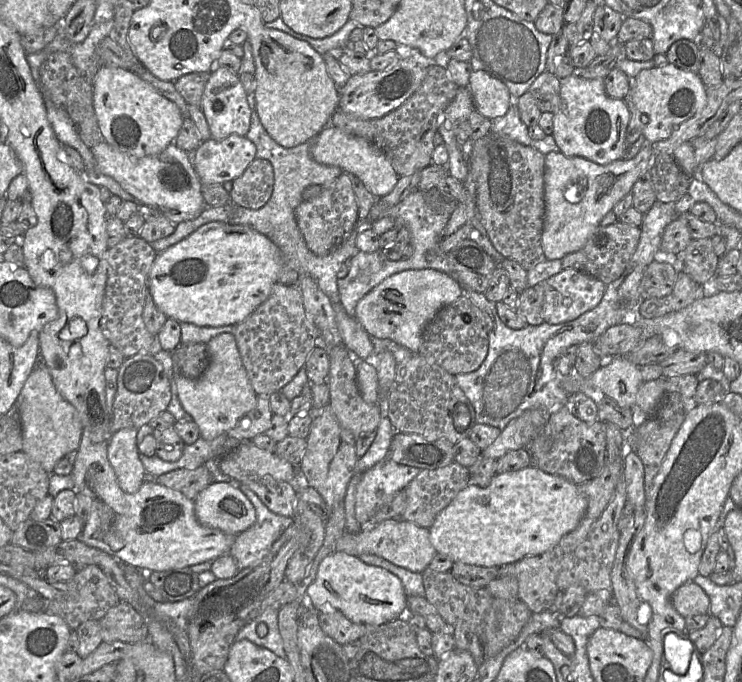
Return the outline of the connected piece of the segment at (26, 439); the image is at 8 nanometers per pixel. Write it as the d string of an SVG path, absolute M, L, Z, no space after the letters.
M47 367L34 369L16 400L22 429L22 452L48 474L65 455L79 448L83 426L75 407L57 391Z

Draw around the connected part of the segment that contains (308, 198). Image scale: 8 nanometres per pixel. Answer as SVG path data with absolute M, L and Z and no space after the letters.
M347 174L323 186L312 185L303 192L303 200L295 209L297 226L309 250L318 256L326 256L337 248L356 228L358 205Z

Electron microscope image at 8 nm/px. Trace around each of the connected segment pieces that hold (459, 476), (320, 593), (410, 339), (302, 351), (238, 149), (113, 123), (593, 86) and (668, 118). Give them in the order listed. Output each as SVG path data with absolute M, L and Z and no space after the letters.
M455 461L442 468L421 470L404 489L407 496L407 505L401 519L413 522L421 527L430 528L437 515L445 509L456 495L469 483L469 469Z
M334 551L320 562L315 579L307 587L305 594L311 600L313 608L333 607L354 623L380 625L399 618L402 614L408 614L407 595L397 576L383 568L366 564L357 556L341 551Z
M435 269L405 270L384 279L363 296L355 308L356 321L370 335L389 339L418 353L424 329L437 312L462 296L460 284Z
M277 282L266 301L236 325L234 337L255 393L270 395L280 391L304 366L307 356L318 345L319 332L307 317L299 287Z
M230 135L223 140L202 141L192 152L192 165L202 185L222 185L241 176L256 159L256 146L246 136Z
M103 66L93 86L93 108L104 141L136 158L156 156L175 142L183 116L178 106L161 95L137 73L119 67Z
M575 72L560 80L558 111L553 117L552 136L567 157L583 157L599 165L622 158L623 142L630 119L626 103L607 95L603 79L586 79Z
M672 64L642 70L630 80L630 99L647 118L643 127L646 142L652 144L670 137L683 122L689 120L707 103L707 88L698 74L683 71Z

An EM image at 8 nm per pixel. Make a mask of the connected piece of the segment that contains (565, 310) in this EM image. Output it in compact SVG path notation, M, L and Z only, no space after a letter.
M573 268L562 269L559 273L541 282L544 289L542 317L549 324L572 321L595 308L601 301L606 284L599 279Z

